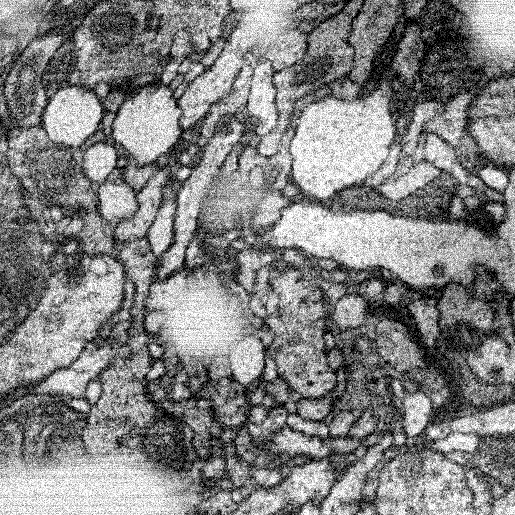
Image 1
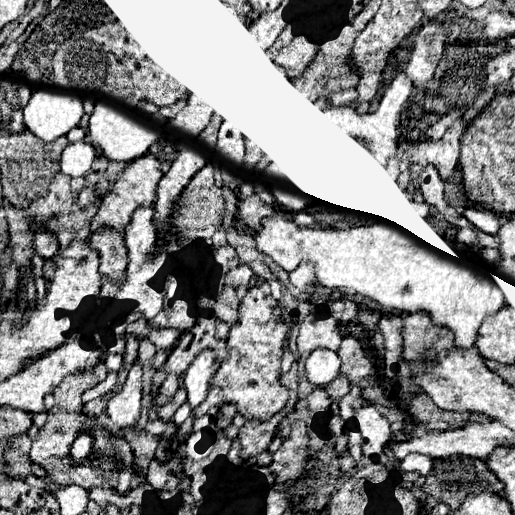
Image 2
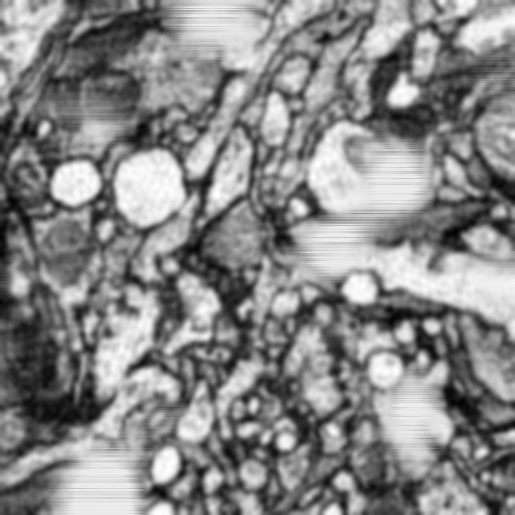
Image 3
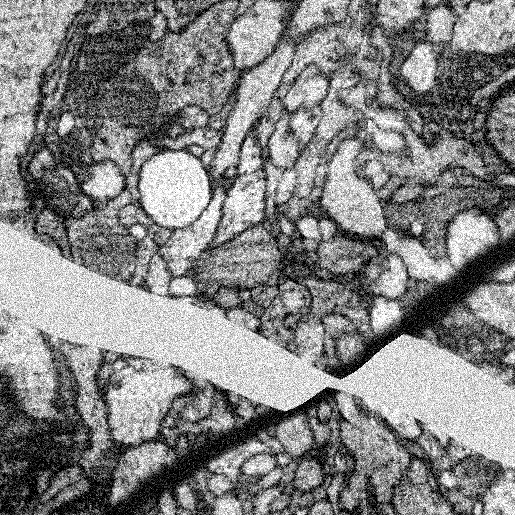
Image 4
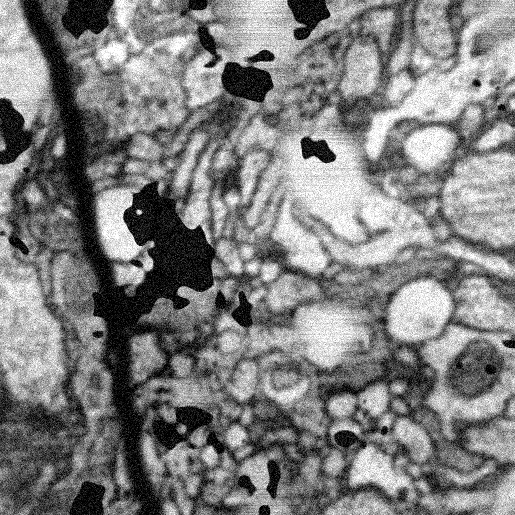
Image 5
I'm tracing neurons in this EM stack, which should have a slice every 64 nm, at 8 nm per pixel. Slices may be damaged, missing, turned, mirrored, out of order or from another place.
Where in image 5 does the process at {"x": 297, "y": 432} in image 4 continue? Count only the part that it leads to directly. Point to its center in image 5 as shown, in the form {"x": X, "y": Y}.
{"x": 258, "y": 473}

